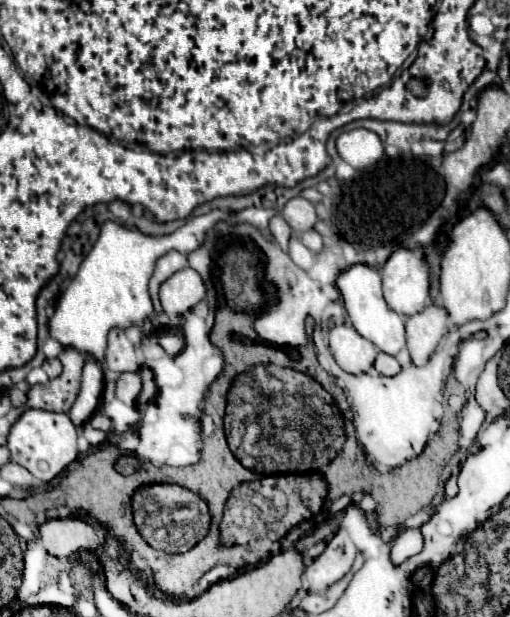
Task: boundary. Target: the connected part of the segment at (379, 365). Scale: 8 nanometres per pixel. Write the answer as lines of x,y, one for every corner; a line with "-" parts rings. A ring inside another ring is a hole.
379,352
377,360
375,360
375,370
379,374
383,374
383,376
395,376
395,374
399,374
401,366
399,366
399,362
393,356

